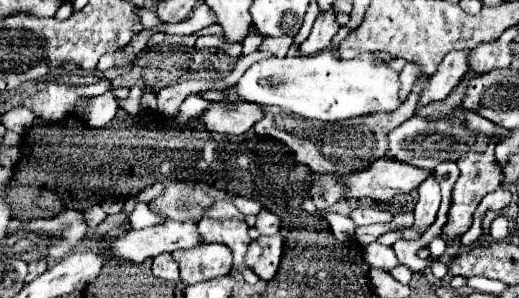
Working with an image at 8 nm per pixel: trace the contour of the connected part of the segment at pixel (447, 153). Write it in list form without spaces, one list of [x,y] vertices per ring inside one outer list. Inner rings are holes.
[[[461,106],[455,110],[443,114],[443,116],[421,116],[415,114],[411,120],[399,124],[395,130],[389,132],[389,148],[385,152],[385,158],[405,162],[411,166],[419,166],[425,170],[433,170],[439,162],[457,162],[467,152],[485,152],[491,138],[487,134],[477,134],[467,128],[465,124],[465,112]]]

